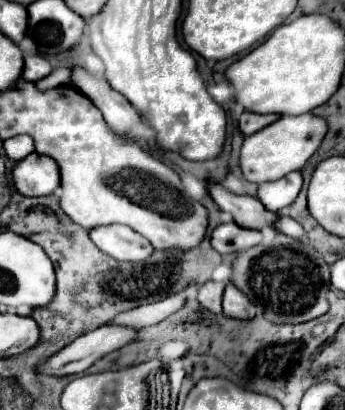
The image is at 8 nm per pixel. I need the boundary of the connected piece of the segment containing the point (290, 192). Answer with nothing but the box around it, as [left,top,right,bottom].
[258,171,302,213]

